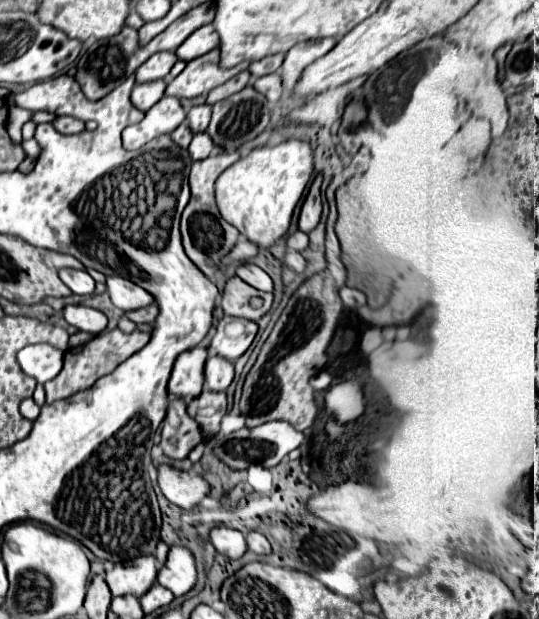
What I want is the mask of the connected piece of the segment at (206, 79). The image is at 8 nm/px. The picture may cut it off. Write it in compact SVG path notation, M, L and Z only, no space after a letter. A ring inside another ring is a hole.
M218 49L212 53L206 53L198 59L192 59L186 69L168 83L166 95L178 97L178 99L194 99L200 95L208 95L214 87L226 83L230 77L236 77L238 73L246 71L248 63L236 65L234 69L218 69Z

